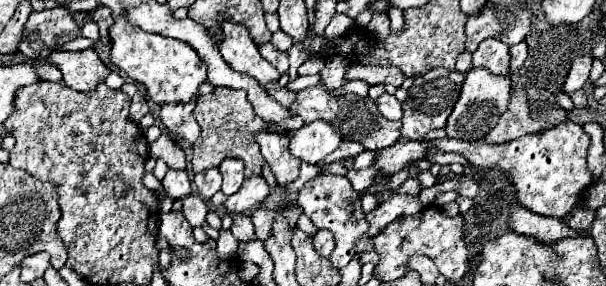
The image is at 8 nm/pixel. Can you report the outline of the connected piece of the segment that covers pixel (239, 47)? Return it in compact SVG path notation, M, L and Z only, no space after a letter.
M224 20L218 24L218 28L222 32L218 44L220 54L236 72L250 74L262 86L280 78L280 72L260 56L258 46L254 44L254 40L250 38L248 30L242 24Z

